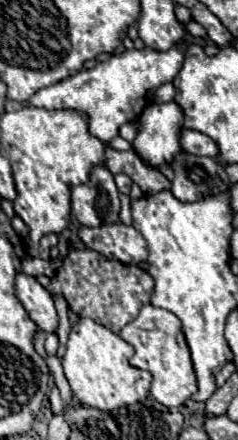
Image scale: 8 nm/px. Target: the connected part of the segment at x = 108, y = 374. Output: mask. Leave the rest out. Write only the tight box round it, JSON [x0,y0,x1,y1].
[61,319,151,411]

